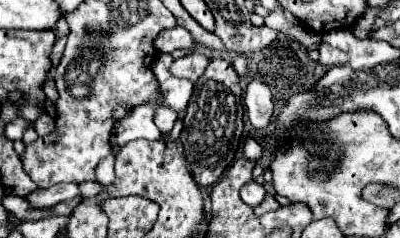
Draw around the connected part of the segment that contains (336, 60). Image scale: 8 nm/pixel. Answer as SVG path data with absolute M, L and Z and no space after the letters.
M319 44L319 52L321 52L319 62L321 62L323 66L327 66L327 68L331 68L331 66L341 66L341 64L347 62L347 54L345 54L343 50L337 50L337 48L329 46L329 44Z

